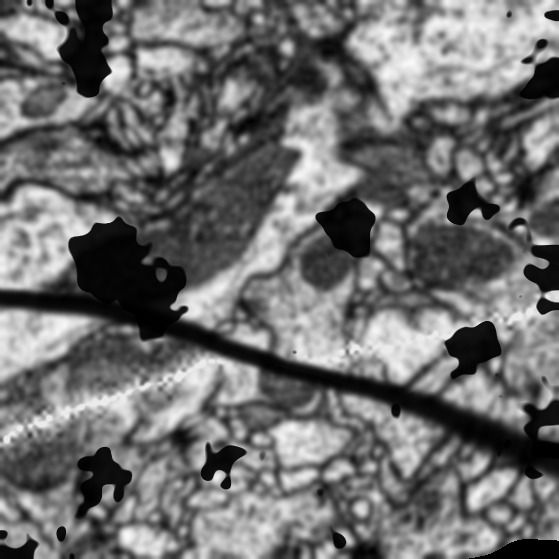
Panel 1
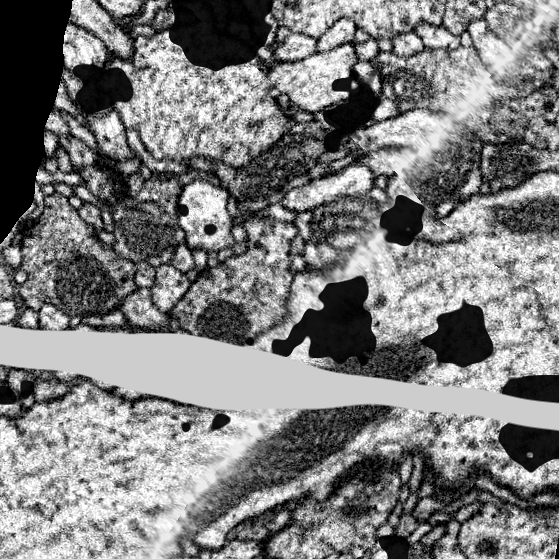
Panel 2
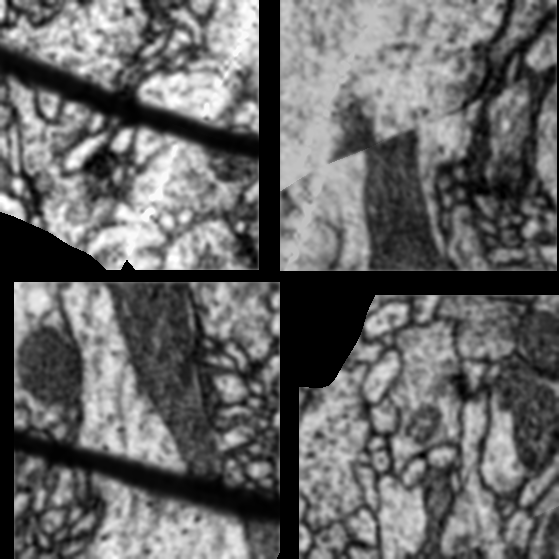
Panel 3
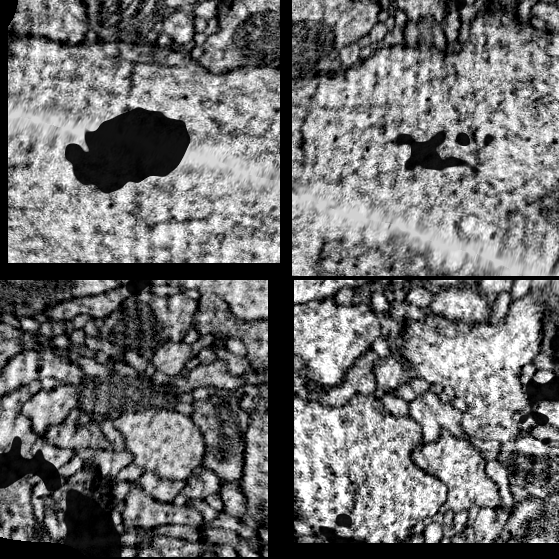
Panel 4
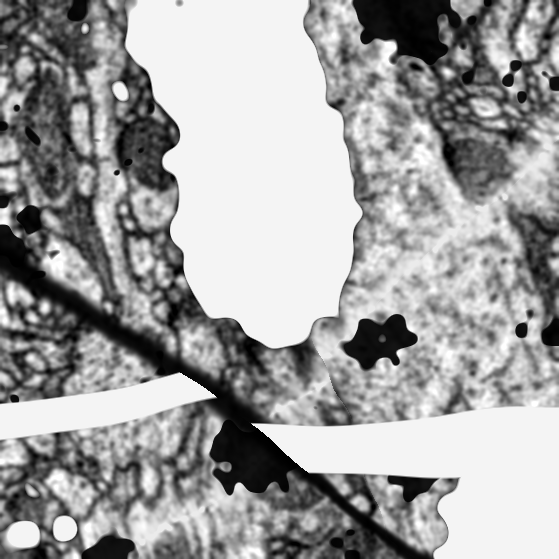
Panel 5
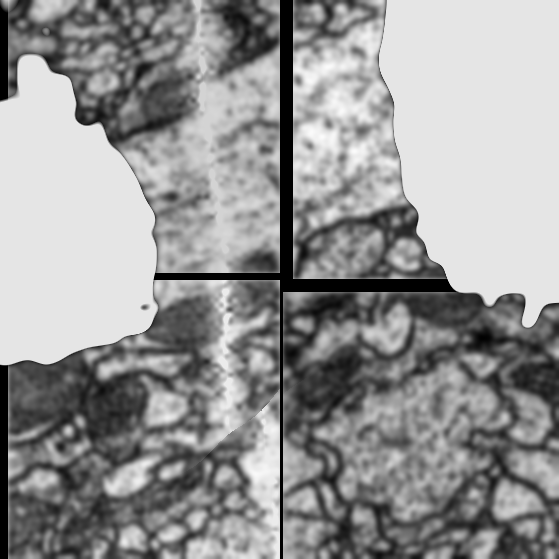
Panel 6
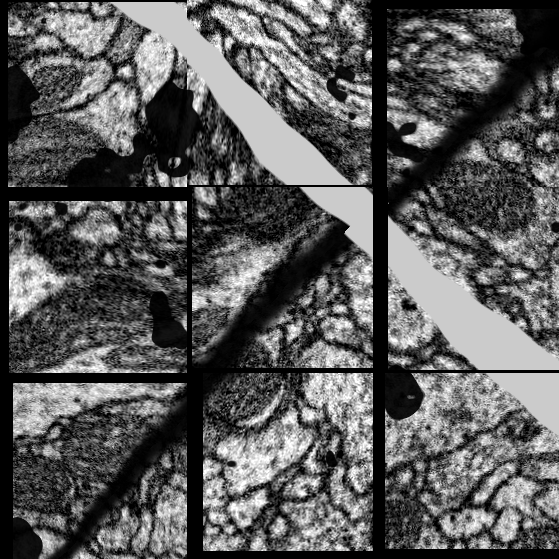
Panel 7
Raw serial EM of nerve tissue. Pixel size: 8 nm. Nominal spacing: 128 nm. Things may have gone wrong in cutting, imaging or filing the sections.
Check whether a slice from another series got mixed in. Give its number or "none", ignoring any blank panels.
none

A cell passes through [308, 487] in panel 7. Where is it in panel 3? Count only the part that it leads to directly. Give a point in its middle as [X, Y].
[360, 527]

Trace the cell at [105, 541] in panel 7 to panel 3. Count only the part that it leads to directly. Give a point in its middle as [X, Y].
[424, 306]

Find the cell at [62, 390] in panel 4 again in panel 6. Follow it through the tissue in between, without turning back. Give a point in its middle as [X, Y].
[127, 480]

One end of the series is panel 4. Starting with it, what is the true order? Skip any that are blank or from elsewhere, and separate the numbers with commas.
4, 5, 6, 2, 3, 1, 7

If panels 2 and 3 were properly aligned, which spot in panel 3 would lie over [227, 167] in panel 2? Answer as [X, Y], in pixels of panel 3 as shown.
[135, 46]

